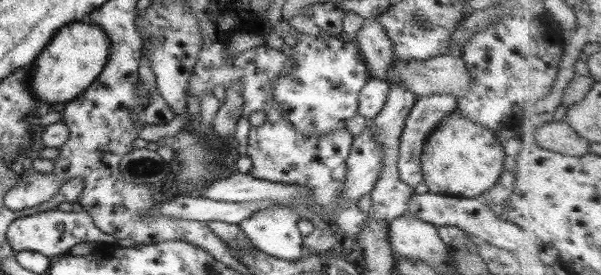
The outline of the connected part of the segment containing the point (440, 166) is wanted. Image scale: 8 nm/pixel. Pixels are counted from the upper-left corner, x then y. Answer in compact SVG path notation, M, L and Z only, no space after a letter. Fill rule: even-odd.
M456 110L438 121L434 132L424 141L421 173L428 191L434 194L472 198L488 190L510 161L507 147L485 126L463 117Z

